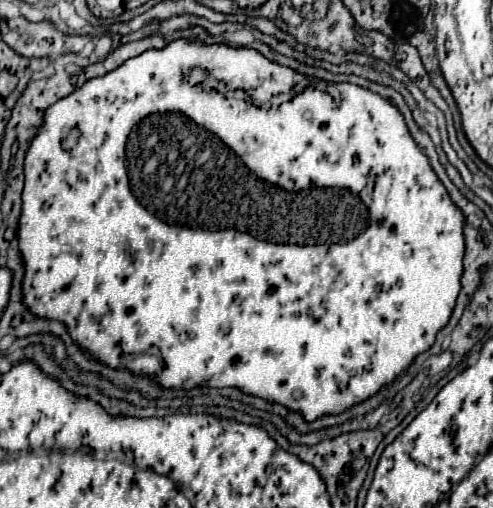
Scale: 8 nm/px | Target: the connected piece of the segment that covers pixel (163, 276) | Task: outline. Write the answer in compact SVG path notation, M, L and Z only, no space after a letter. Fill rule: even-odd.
M176 38L172 42L168 42L164 48L150 48L134 58L128 58L124 64L120 64L118 68L114 68L112 72L104 74L104 76L96 76L86 80L80 88L76 88L72 94L68 94L66 98L60 98L56 104L48 106L44 112L44 122L38 128L36 136L30 142L30 148L26 152L26 160L24 160L24 192L22 192L22 214L20 214L20 222L18 222L18 248L22 254L22 264L24 264L24 278L22 278L22 304L36 316L36 318L46 318L46 320L56 320L62 322L68 328L70 338L74 340L76 346L80 346L92 360L98 360L102 364L106 364L108 368L124 368L130 374L136 376L152 376L162 388L174 388L174 390L192 390L196 386L208 386L208 388L238 388L244 394L252 394L258 398L264 398L268 402L276 402L286 406L288 410L300 412L304 416L306 422L314 422L320 416L326 414L342 414L346 410L350 410L352 406L366 402L368 398L376 396L382 386L390 386L402 372L408 370L408 366L412 364L412 360L426 352L432 344L434 338L438 334L438 330L442 330L454 310L456 298L460 294L460 278L462 278L462 270L464 270L464 214L462 210L452 202L448 190L444 188L444 184L438 180L436 172L432 170L428 156L424 154L424 150L414 142L414 138L408 132L408 126L404 122L402 112L386 98L382 98L376 92L370 92L362 86L356 86L352 82L338 82L334 84L334 98L316 88L314 84L318 84L316 80L308 78L306 74L300 74L288 66L282 66L278 62L268 60L264 54L260 54L258 50L246 50L246 58L240 60L240 84L238 88L244 88L244 84L248 84L246 94L250 96L250 88L252 88L252 98L246 100L236 100L236 98L228 98L226 94L214 90L208 86L208 82L200 82L196 86L190 86L186 82L186 72L194 66L202 66L206 70L216 72L216 62L222 60L222 56L242 56L242 52L238 52L238 48L230 48L226 44L202 44L198 40L186 40L186 38Z

